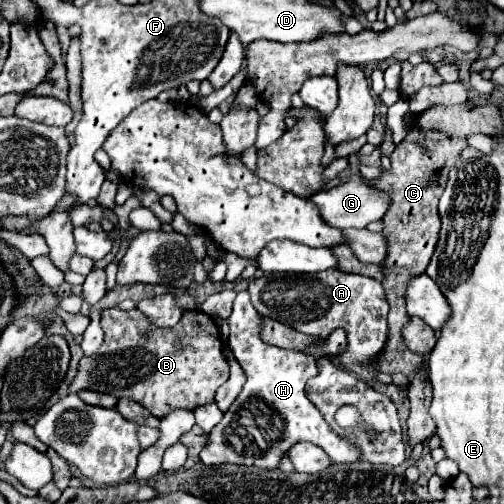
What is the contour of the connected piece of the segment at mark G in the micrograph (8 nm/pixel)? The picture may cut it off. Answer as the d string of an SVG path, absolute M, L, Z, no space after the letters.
M359 169L351 171L351 177L345 183L339 183L329 191L315 193L311 197L311 201L319 207L319 213L325 219L325 223L331 227L337 227L337 229L349 229L349 227L363 229L369 223L383 219L383 215L387 213L387 207L391 203L391 199L387 199L387 195L383 195L383 191L371 187L367 181L361 179Z

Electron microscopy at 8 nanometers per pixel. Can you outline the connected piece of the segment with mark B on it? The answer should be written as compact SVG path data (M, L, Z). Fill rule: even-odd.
M117 307L105 309L101 317L101 329L105 331L105 341L99 347L99 351L93 357L83 357L79 361L79 371L69 385L69 393L79 393L83 389L93 389L99 393L129 397L147 407L155 417L163 417L173 409L197 409L201 405L207 405L213 401L215 391L227 381L229 377L229 365L223 355L221 337L215 321L205 315L203 311L185 311L181 321L171 329L159 329L151 325L145 315L141 315L139 309L121 311Z

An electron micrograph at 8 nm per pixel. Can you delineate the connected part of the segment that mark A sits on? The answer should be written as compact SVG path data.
M321 271L315 275L301 275L301 273L279 273L279 275L261 275L257 279L251 279L247 287L251 295L251 303L257 309L259 315L277 319L305 335L313 337L323 337L327 339L331 331L343 329L347 333L347 347L343 355L339 355L339 365L357 373L361 381L365 383L377 383L377 367L373 365L377 361L377 355L383 351L387 337L389 337L389 325L387 325L387 313L389 313L389 303L387 297L383 295L383 287L377 279L363 277L363 275L353 275L353 273L343 273L343 271Z

